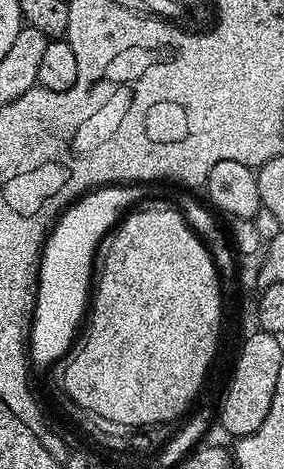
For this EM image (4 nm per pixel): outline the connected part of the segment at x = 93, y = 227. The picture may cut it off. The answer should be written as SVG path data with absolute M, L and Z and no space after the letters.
M117 183L95 187L59 215L46 239L39 263L37 300L28 339L28 358L33 367L35 365L44 370L71 351L72 342L88 310L94 276L92 266L94 264L95 267L99 248L117 222L151 190L154 190L151 183Z

